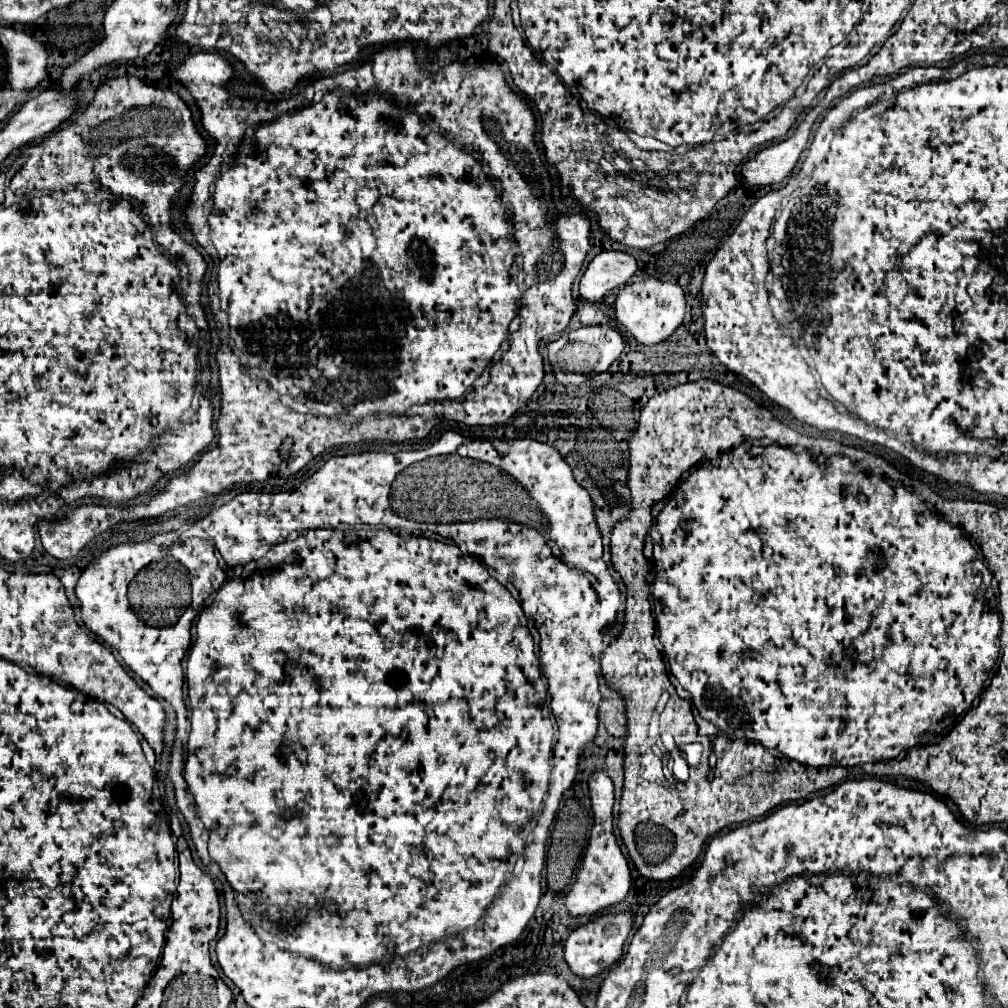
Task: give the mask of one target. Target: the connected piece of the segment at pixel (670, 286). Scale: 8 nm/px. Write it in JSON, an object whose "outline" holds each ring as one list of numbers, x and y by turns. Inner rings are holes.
{"outline":[[644,278,640,282,626,284,624,288,620,288,614,304,616,320,622,326,626,326,626,330,644,346,654,346,664,342,682,324,684,312,686,312,684,290,674,282,666,282,658,278]]}

